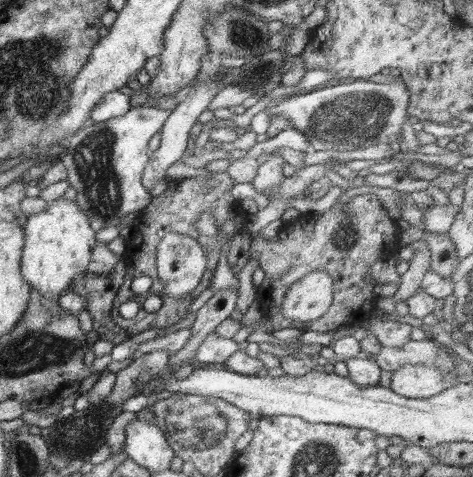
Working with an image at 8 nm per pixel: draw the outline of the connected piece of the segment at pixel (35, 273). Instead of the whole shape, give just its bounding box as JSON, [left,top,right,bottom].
[20,197,97,301]

